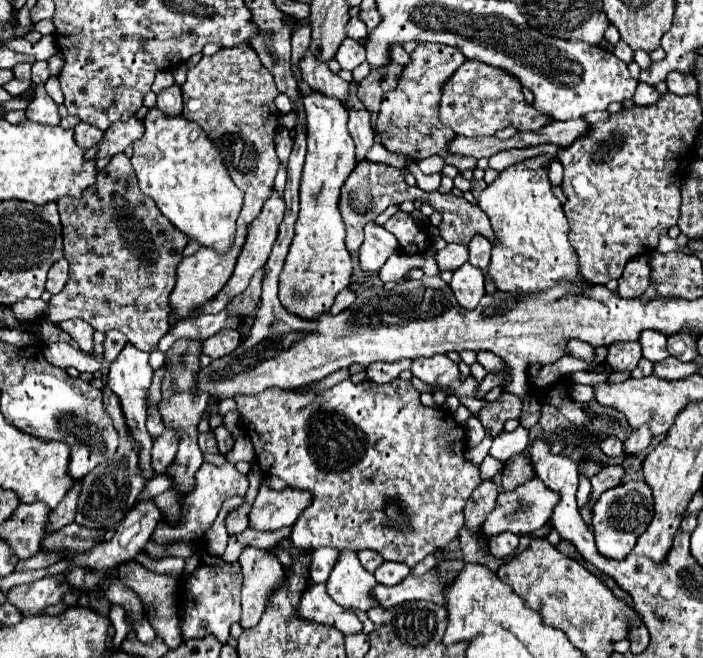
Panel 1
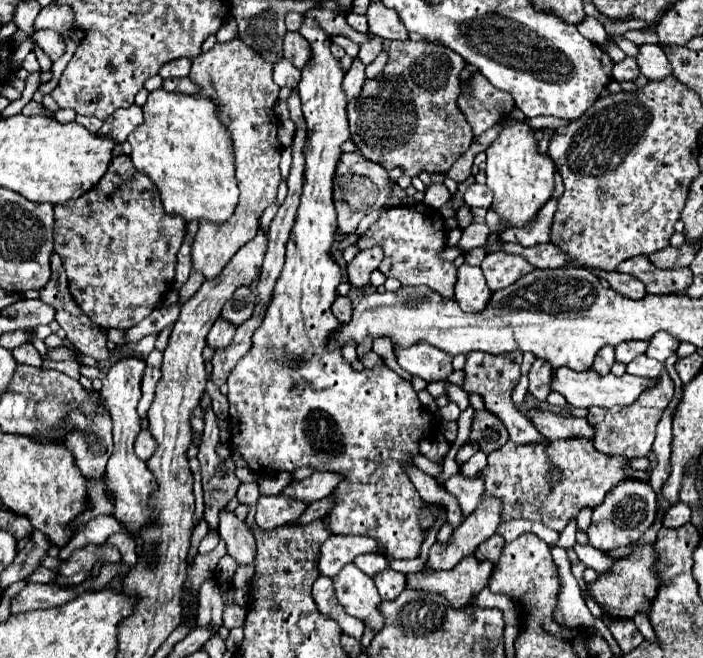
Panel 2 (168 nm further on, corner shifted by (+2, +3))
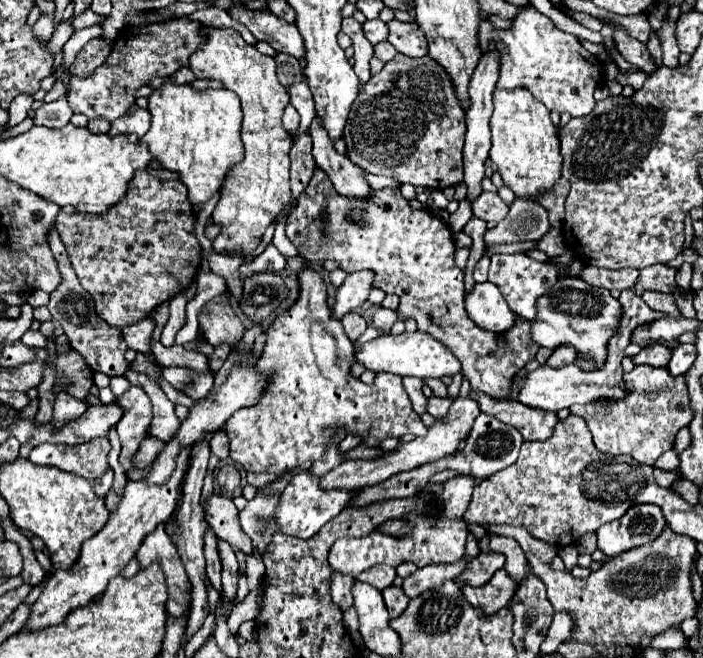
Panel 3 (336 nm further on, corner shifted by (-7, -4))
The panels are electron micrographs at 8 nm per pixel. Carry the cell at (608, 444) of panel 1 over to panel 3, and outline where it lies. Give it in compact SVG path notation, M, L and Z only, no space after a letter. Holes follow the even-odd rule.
M469 393L473 397L481 411L487 415L497 417L499 421L513 425L521 431L525 441L545 441L553 435L555 425L559 423L557 413L549 413L543 409L531 409L527 405L521 405L517 399L511 401L493 401L491 397L479 395L479 393Z

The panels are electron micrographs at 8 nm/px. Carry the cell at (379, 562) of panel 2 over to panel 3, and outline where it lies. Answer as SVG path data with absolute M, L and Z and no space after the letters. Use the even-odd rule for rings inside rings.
M375 565L375 567L367 569L367 571L363 571L357 579L363 581L363 583L373 585L377 589L385 589L385 587L389 587L393 583L395 577L397 577L397 573L395 573L393 567L389 567L389 565Z

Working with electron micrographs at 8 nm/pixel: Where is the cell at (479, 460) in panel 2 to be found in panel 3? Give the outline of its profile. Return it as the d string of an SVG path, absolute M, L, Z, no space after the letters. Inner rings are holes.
M459 475L449 479L443 489L443 503L441 503L443 515L447 519L463 519L471 503L473 489L475 489L475 479L471 475Z

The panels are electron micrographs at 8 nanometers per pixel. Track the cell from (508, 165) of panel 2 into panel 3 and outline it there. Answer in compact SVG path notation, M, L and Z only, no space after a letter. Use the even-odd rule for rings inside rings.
M495 89L493 103L493 147L489 151L489 159L497 165L497 171L503 177L503 185L509 187L517 199L535 201L549 193L561 177L563 157L559 155L557 127L551 123L549 111L543 109L543 105L537 105L537 101L533 101L527 89Z

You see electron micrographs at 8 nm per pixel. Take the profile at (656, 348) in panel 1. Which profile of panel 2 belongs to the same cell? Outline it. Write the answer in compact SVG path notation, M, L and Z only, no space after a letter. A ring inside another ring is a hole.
M658 332L650 342L648 342L648 352L646 356L648 358L654 358L658 362L666 362L680 346L680 340L678 338L672 338L672 334L664 334L664 332Z

